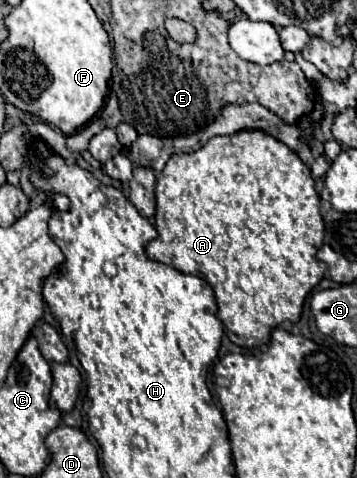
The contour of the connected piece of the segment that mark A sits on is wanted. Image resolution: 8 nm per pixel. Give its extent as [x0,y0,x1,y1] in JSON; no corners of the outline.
[145,129,325,347]

